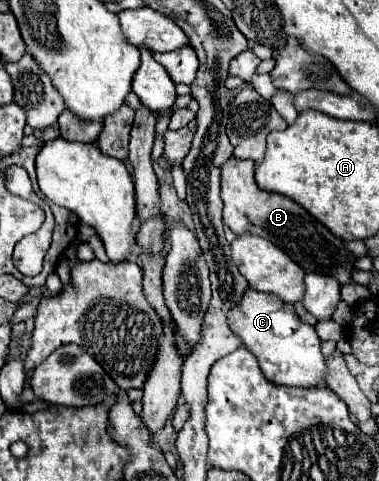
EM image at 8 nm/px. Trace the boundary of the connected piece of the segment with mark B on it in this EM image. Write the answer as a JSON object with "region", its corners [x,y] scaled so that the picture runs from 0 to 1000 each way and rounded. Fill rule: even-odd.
{"region":[[[607,326],[580,351],[586,418],[591,418],[591,464],[623,484],[665,484],[718,501],[749,526],[760,526],[807,568],[865,568],[881,572],[902,593],[929,584],[934,530],[908,514],[902,497],[876,489],[839,455],[828,455],[807,435],[776,422],[765,410],[739,401],[697,397],[670,372],[670,335]]]}

